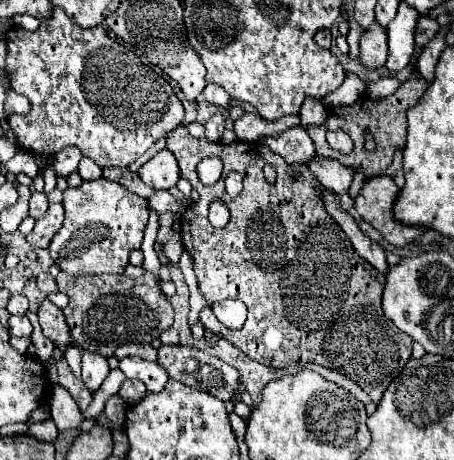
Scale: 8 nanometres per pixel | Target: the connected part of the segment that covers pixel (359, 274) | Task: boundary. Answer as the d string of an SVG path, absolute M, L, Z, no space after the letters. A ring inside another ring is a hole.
M178 126L166 136L166 148L176 156L180 174L200 194L200 200L184 212L184 226L180 224L182 244L194 260L194 272L198 278L200 294L208 304L222 302L226 298L238 298L248 308L248 318L240 330L226 328L214 314L200 314L204 328L212 330L220 338L240 348L248 358L270 368L286 368L290 364L314 362L324 368L346 374L360 388L364 388L364 392L372 398L374 404L378 404L382 400L384 390L410 360L412 338L402 336L394 322L390 322L384 316L380 302L382 290L386 286L386 276L374 270L374 266L370 266L356 254L348 236L340 230L334 218L326 214L326 208L322 206L318 194L318 180L306 168L286 166L284 158L274 154L262 142L236 140L232 144L216 144L206 142L206 138L194 138L188 134L184 126ZM206 156L216 156L224 164L222 178L214 186L202 184L196 172L196 164ZM264 164L272 164L276 170L278 176L274 184L268 184L264 180ZM232 170L244 176L244 190L236 198L224 192L224 178ZM214 196L222 198L230 208L230 222L224 228L214 228L208 222L208 206Z

